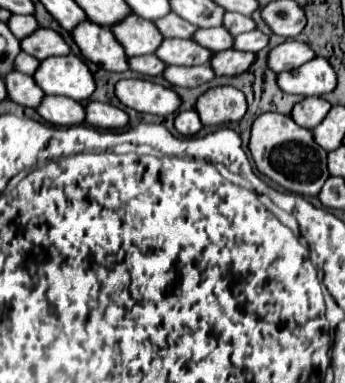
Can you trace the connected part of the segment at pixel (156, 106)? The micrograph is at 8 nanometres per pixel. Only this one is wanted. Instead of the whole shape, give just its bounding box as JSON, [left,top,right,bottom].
[116,78,180,116]

